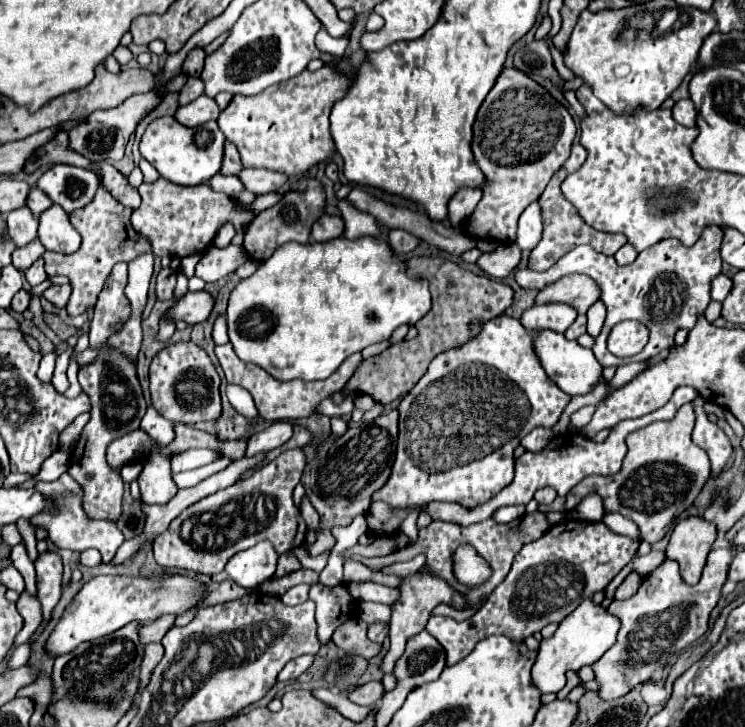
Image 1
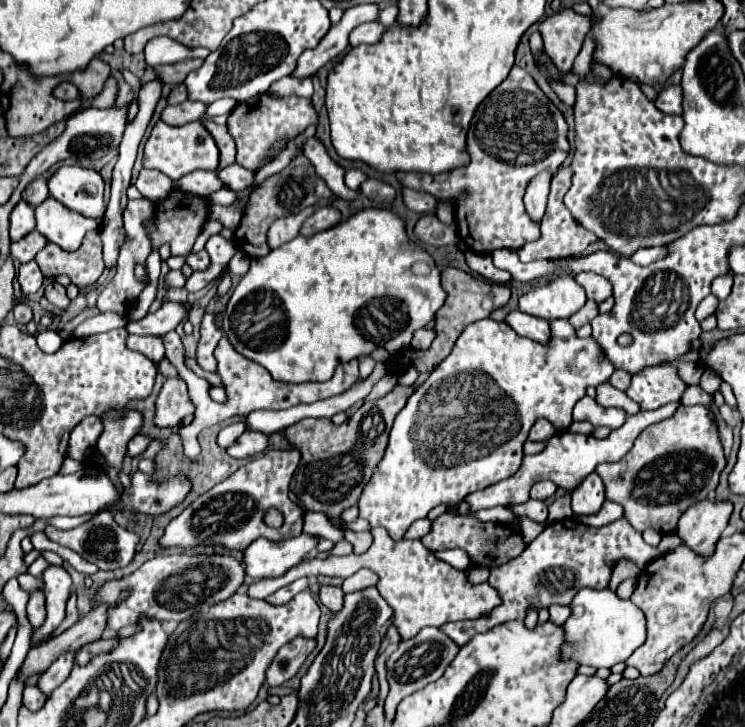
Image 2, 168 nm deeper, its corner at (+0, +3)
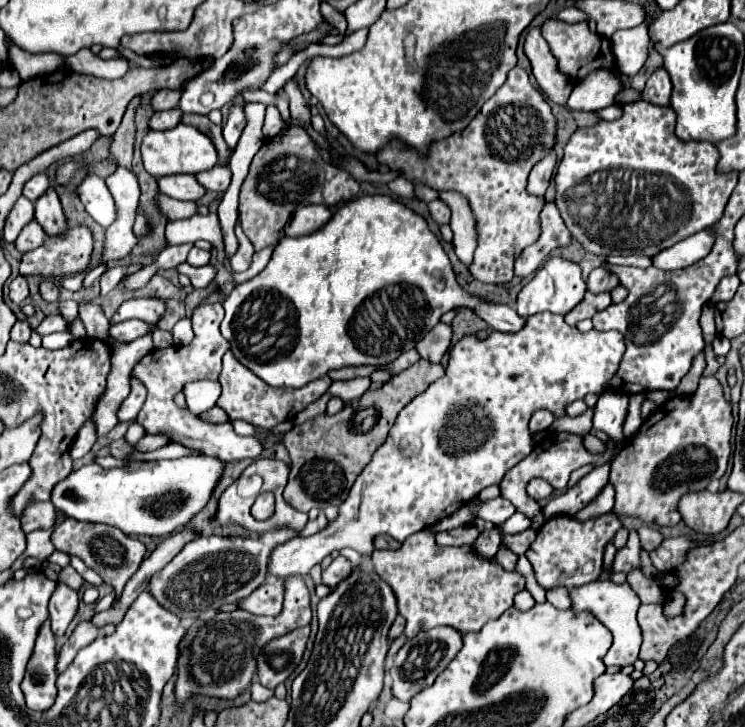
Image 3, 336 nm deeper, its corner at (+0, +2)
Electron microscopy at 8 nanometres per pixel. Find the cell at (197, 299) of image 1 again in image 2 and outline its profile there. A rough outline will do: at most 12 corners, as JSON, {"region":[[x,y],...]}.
{"region":[[166,301],[156,313],[128,321],[134,335],[160,337],[184,321],[186,309]]}

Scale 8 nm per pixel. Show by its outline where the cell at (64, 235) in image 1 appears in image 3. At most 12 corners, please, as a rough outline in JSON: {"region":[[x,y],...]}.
{"region":[[54,188],[40,196],[34,218],[48,236],[64,238],[68,218]]}

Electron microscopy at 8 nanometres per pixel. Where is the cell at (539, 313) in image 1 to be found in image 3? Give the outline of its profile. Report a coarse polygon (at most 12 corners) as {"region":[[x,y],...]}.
{"region":[[550,258],[516,310],[568,314],[586,294],[580,266]]}

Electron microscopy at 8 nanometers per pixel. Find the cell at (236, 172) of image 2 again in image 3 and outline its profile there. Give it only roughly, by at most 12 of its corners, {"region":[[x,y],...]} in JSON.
{"region":[[230,166],[196,174],[198,182],[208,190],[226,192],[232,182]]}

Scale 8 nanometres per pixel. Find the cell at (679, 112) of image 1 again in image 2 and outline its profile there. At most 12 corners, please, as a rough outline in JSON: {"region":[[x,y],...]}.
{"region":[[670,85],[658,93],[654,105],[662,113],[682,113],[682,89]]}

